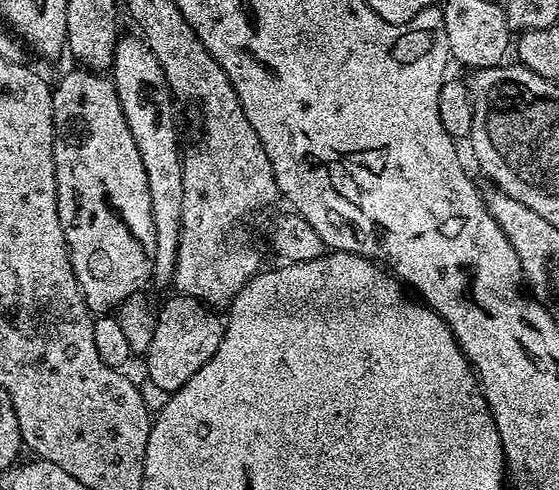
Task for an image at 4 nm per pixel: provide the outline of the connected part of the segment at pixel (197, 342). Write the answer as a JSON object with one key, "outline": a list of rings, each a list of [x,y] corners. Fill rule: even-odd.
{"outline":[[[171,295],[171,298],[164,305],[161,305],[157,319],[157,331],[153,334],[153,343],[149,343],[149,351],[145,355],[145,361],[147,361],[148,379],[157,388],[164,389],[164,394],[173,394],[182,385],[189,383],[189,379],[193,379],[193,375],[197,375],[197,371],[201,371],[201,367],[205,367],[205,363],[209,363],[209,359],[213,359],[217,347],[221,347],[225,321],[224,318],[219,318],[215,313],[218,312],[212,306],[204,305],[195,297],[182,295]]]}

